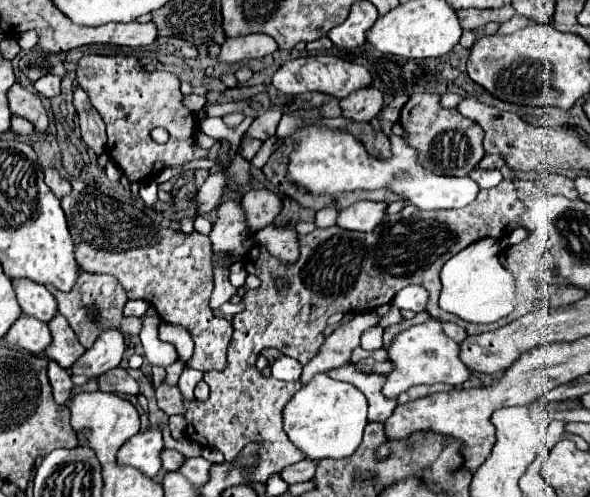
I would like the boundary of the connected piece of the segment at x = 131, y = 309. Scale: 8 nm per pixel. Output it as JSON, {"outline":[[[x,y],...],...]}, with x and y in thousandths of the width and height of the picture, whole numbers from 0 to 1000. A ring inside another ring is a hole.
{"outline":[[[219,604],[212,612],[212,636],[242,636],[249,620],[253,620],[249,604]]]}

